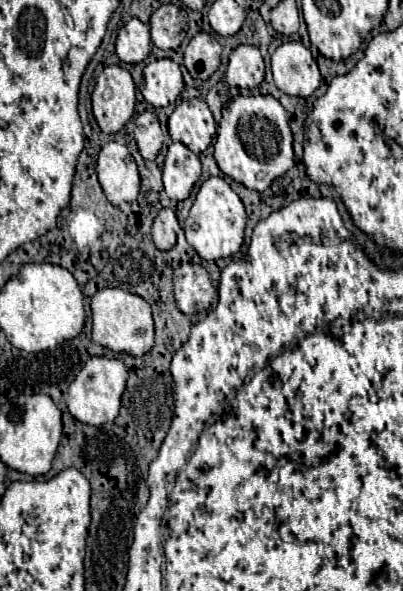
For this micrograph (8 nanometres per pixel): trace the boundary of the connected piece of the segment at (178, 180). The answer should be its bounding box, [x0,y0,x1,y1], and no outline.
[162,142,200,200]

